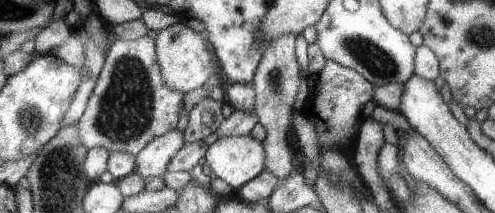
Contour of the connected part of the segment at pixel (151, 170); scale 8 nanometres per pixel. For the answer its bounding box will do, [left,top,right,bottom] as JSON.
[136,129,185,178]

